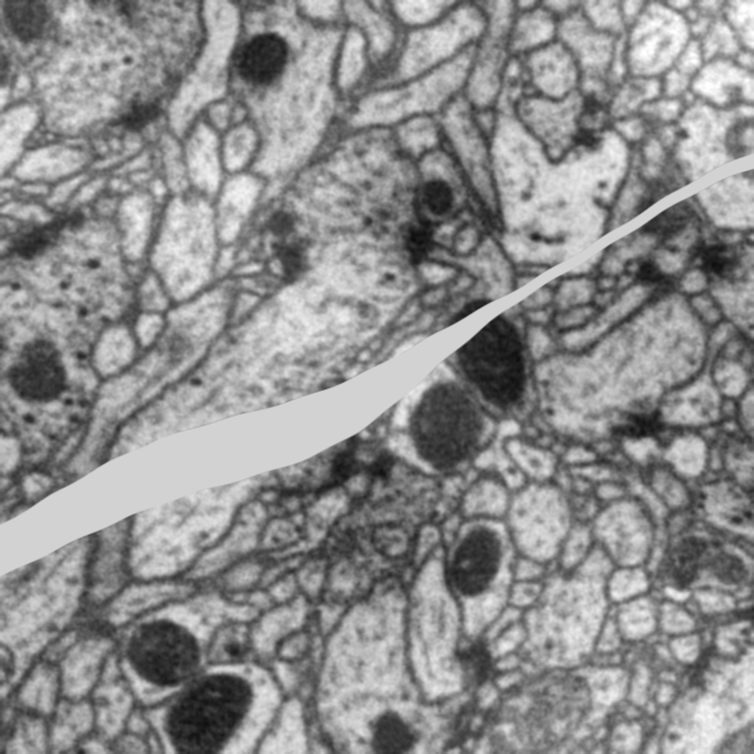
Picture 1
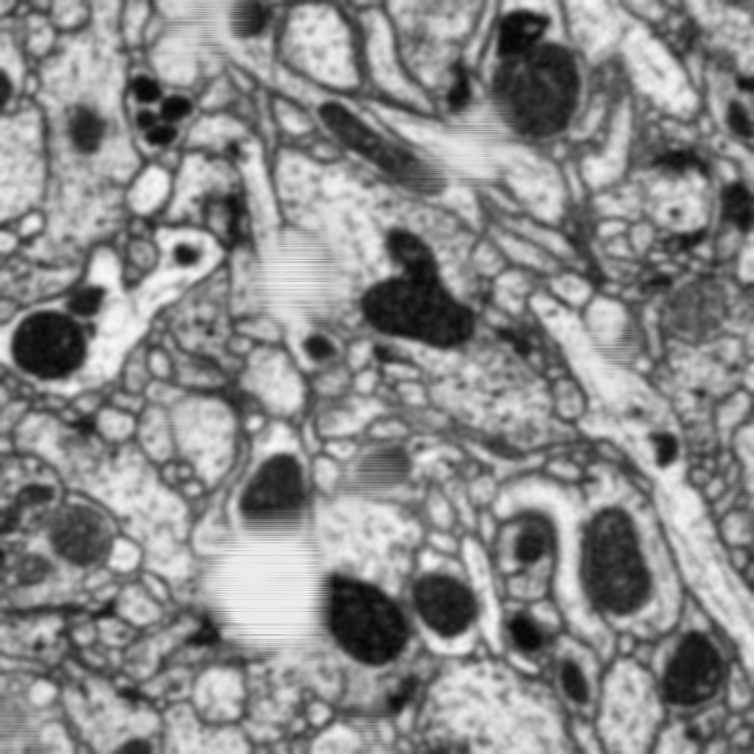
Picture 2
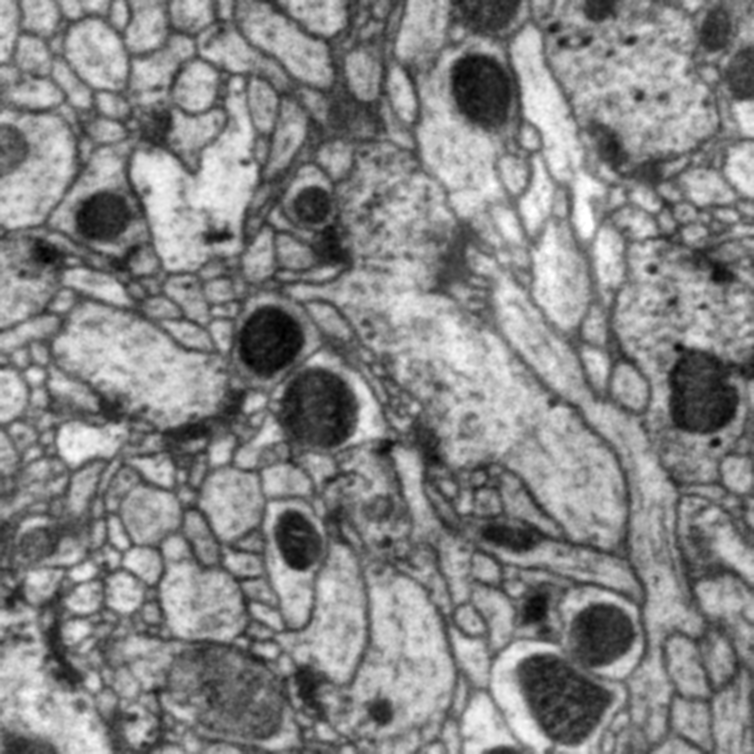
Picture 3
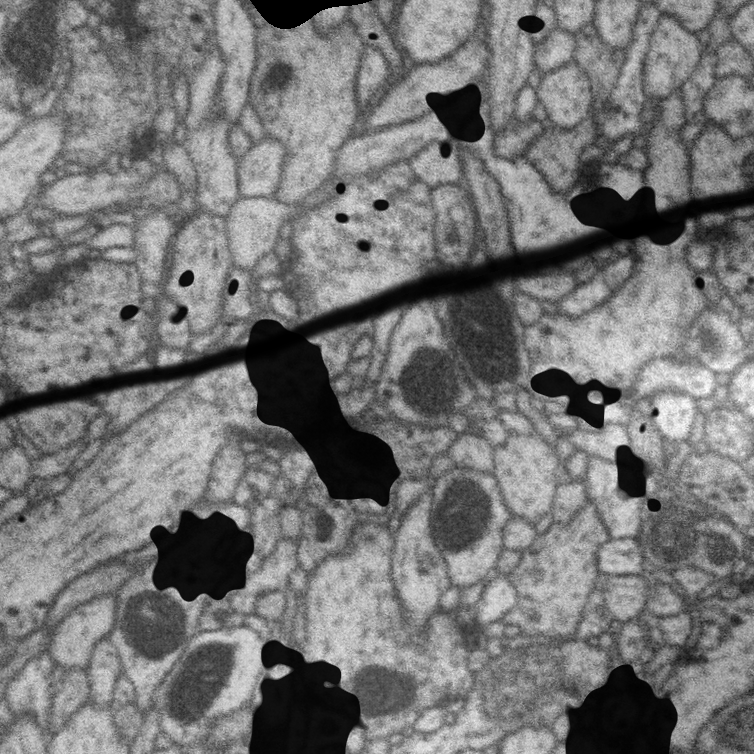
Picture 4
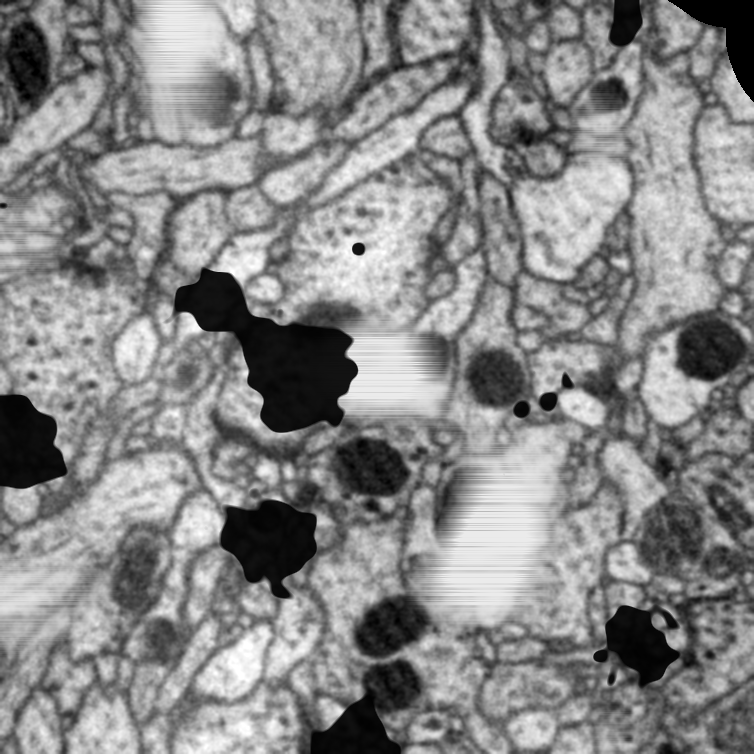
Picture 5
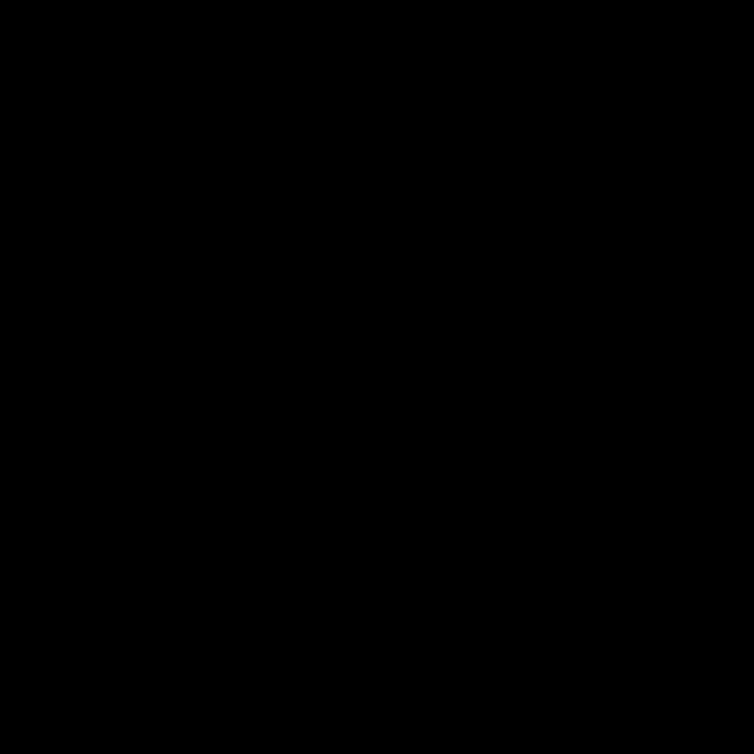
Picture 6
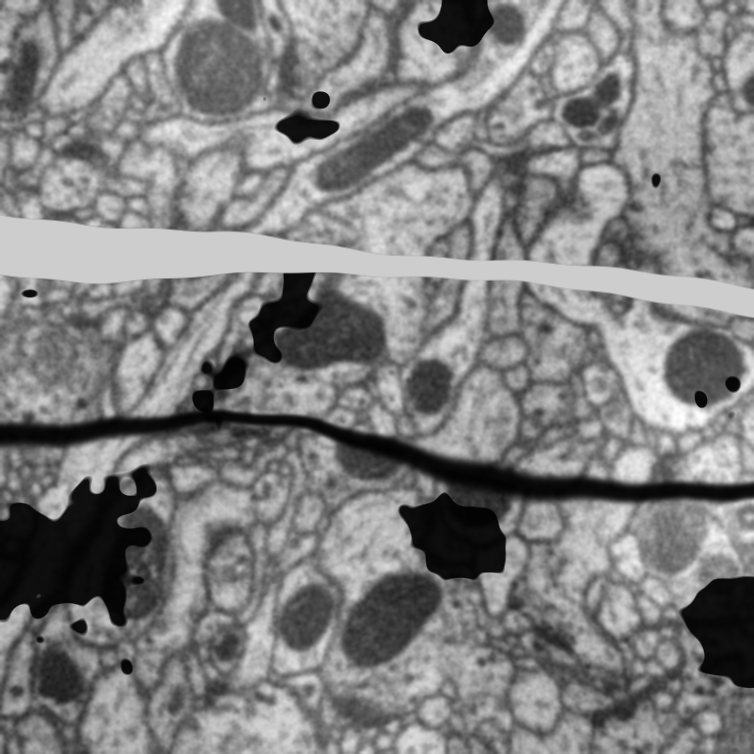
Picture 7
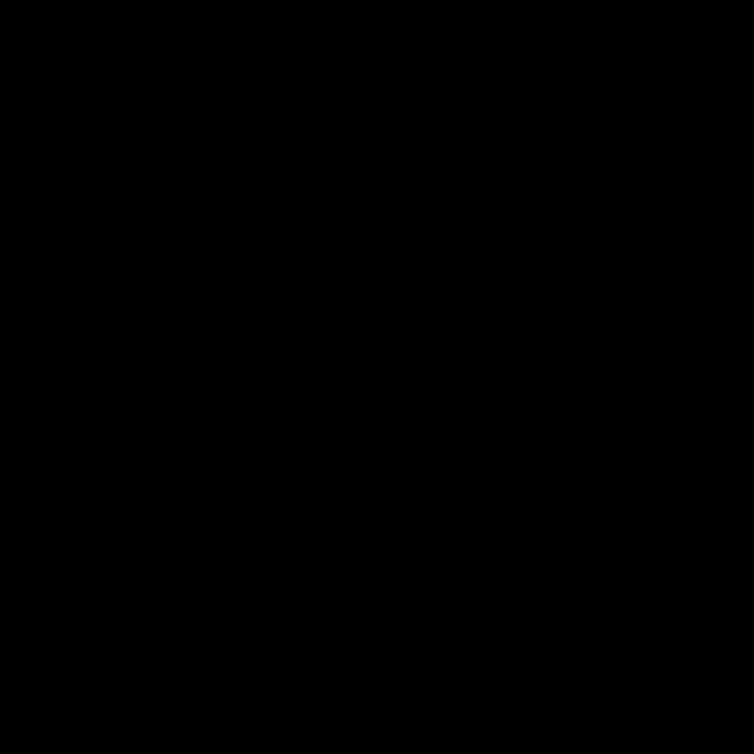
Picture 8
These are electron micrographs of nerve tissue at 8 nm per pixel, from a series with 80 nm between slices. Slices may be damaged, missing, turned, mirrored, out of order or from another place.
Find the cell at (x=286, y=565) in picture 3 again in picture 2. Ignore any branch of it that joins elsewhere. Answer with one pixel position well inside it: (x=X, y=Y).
(x=268, y=509)

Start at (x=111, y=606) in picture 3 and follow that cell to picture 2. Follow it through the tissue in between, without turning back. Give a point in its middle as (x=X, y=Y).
(x=133, y=604)

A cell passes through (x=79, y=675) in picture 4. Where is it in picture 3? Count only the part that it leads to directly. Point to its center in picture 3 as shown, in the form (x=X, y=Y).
(x=689, y=719)

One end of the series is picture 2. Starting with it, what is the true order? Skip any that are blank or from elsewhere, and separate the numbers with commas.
2, 7, 5, 4, 1, 3

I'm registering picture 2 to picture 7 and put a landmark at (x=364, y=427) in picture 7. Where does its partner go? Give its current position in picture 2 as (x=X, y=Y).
(x=386, y=396)

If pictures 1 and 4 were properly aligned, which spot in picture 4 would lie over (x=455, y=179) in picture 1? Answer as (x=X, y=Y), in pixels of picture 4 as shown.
(x=467, y=217)

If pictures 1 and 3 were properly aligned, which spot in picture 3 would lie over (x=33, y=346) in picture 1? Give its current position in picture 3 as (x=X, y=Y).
(x=706, y=372)

